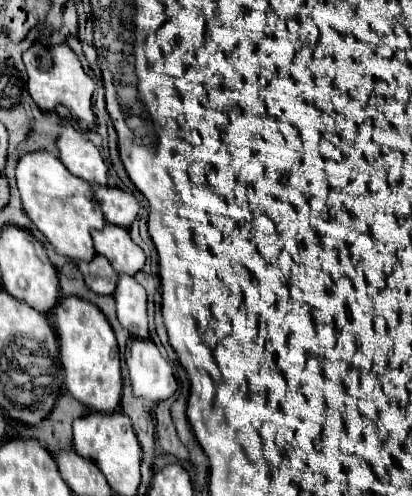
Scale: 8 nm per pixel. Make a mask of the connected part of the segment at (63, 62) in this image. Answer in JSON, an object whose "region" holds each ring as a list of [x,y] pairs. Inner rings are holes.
{"region":[[[32,44],[24,56],[24,66],[26,66],[26,88],[32,96],[32,100],[38,104],[42,112],[52,112],[58,104],[64,104],[70,112],[70,116],[78,122],[80,130],[84,128],[94,128],[96,126],[96,116],[92,112],[92,94],[94,94],[94,82],[92,78],[82,70],[82,64],[78,56],[70,50],[68,44],[58,44],[58,46],[44,46],[44,44]]]}

